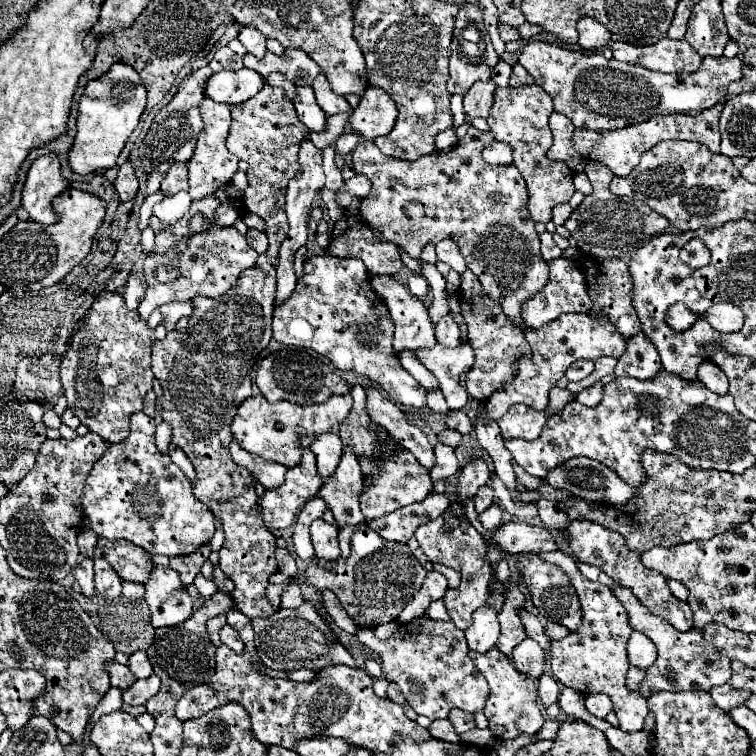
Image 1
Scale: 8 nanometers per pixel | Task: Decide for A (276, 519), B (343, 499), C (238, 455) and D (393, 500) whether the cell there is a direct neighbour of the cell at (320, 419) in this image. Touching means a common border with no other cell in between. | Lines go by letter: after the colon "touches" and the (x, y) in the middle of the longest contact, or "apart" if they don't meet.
A: touches (300, 459)
B: apart
C: touches (259, 455)
D: touches (348, 413)

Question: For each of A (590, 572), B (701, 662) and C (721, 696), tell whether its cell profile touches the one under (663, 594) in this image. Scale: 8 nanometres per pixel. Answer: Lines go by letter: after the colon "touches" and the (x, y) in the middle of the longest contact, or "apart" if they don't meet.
A: touches (592, 565)
B: touches (652, 611)
C: apart

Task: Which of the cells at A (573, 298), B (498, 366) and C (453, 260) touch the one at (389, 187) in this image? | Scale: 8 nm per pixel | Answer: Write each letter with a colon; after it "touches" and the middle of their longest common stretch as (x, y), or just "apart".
A: touches (534, 295)
B: touches (493, 300)
C: touches (457, 247)

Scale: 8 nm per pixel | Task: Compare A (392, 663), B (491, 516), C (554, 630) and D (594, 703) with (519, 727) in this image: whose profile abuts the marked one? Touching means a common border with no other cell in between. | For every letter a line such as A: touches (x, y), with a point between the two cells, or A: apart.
A: touches (483, 675)
B: apart
C: apart
D: apart

